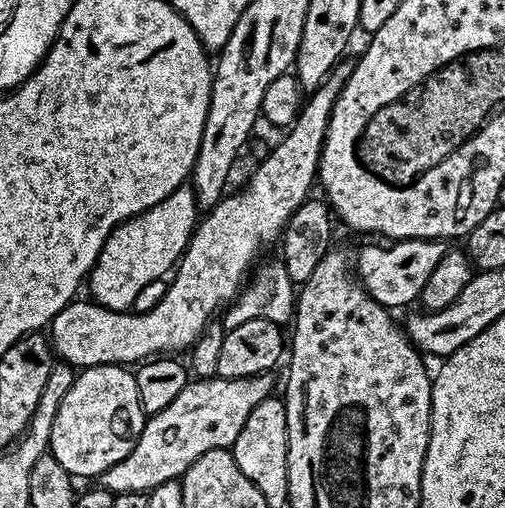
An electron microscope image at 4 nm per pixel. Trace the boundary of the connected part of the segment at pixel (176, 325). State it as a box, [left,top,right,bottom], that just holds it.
[48,60,355,371]

